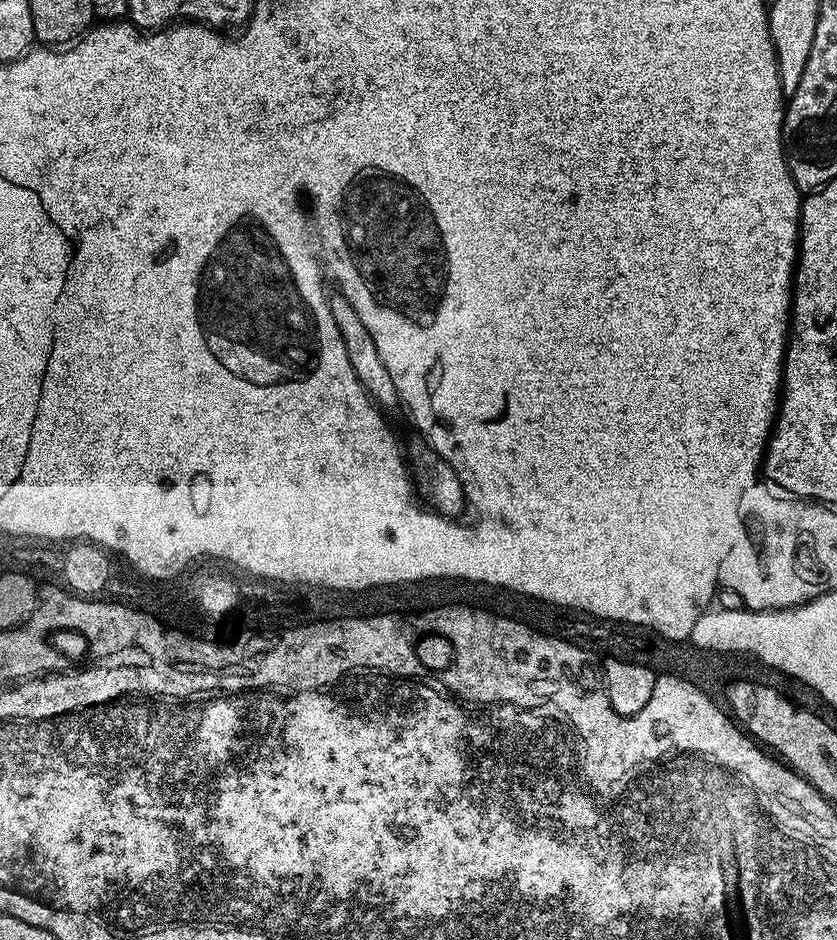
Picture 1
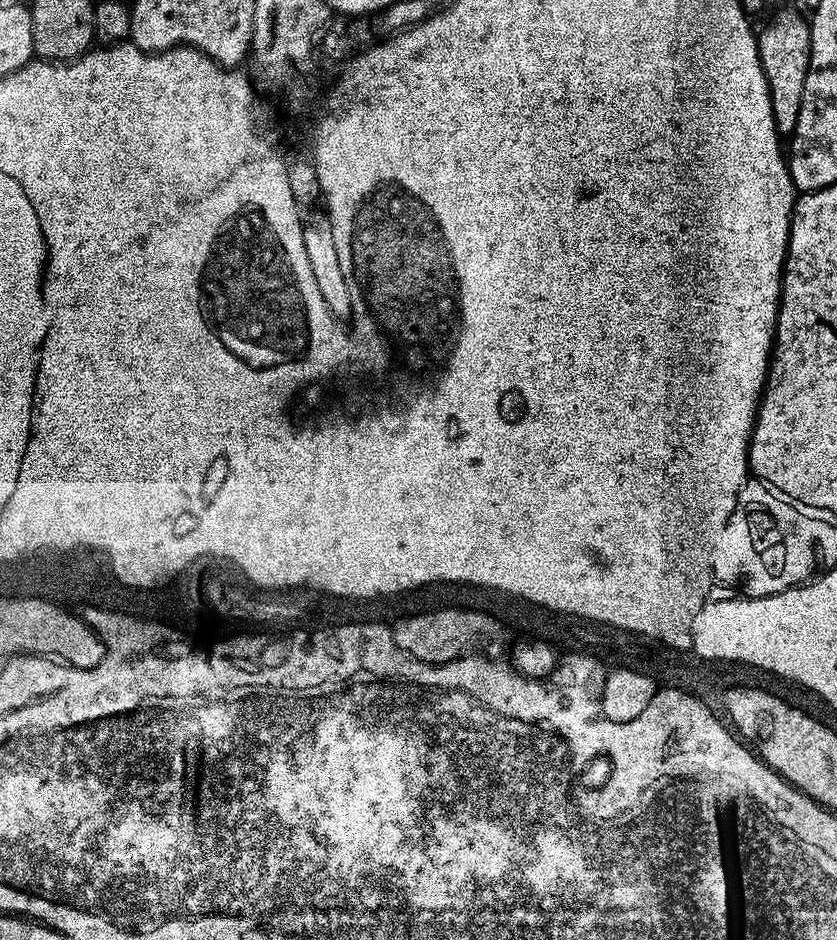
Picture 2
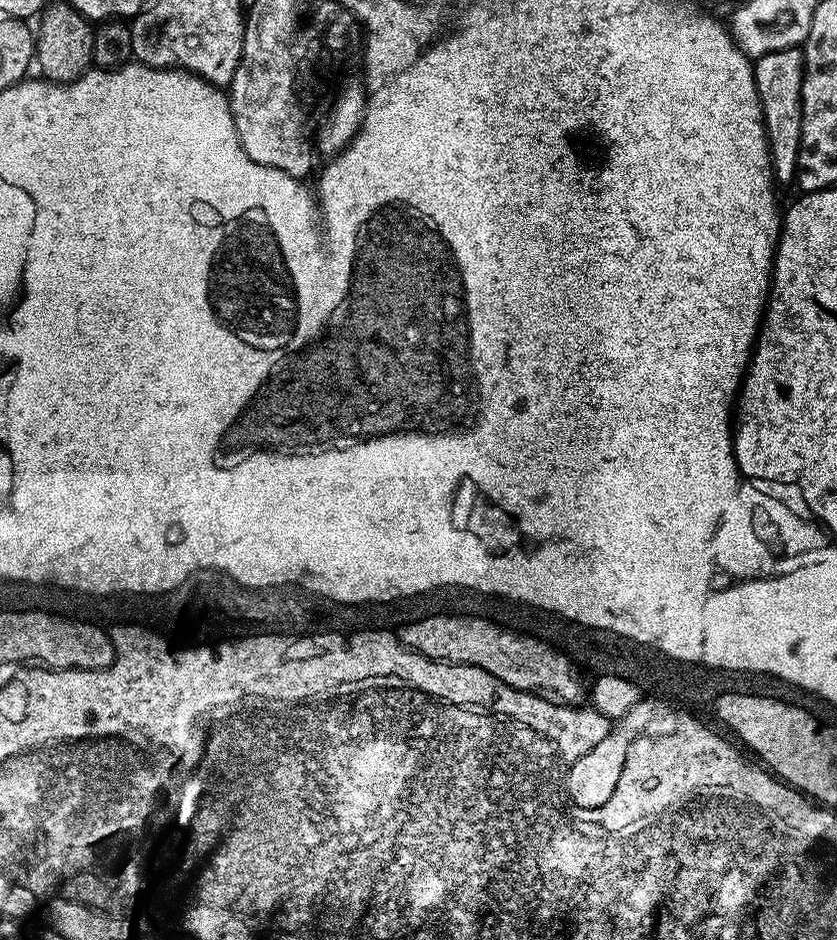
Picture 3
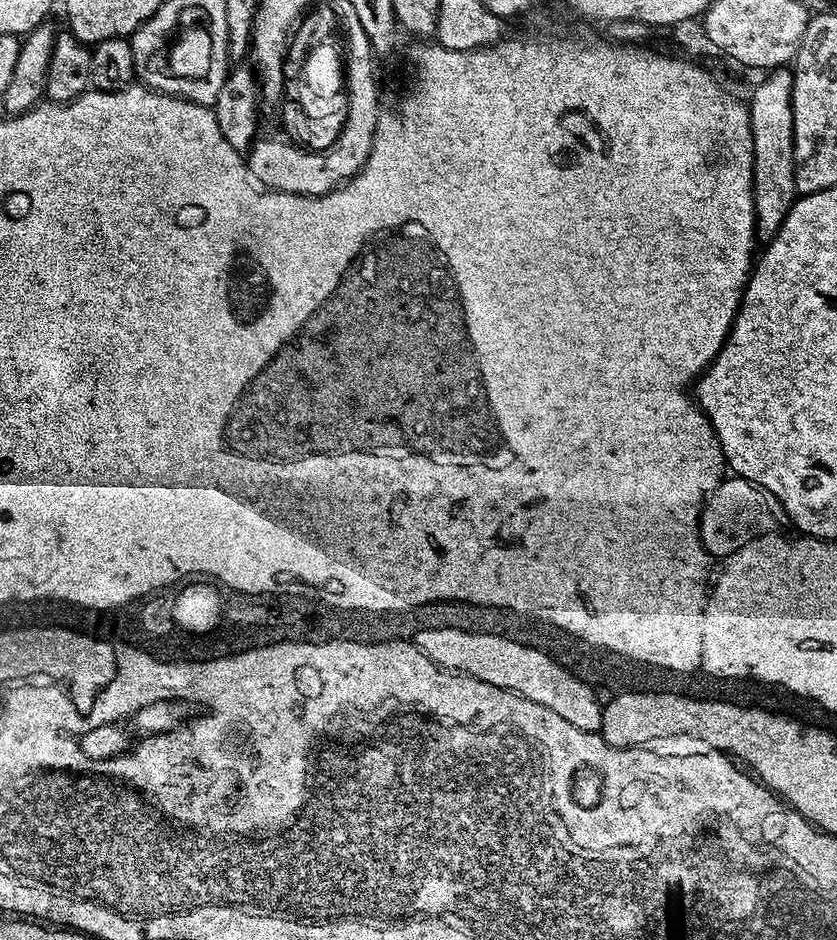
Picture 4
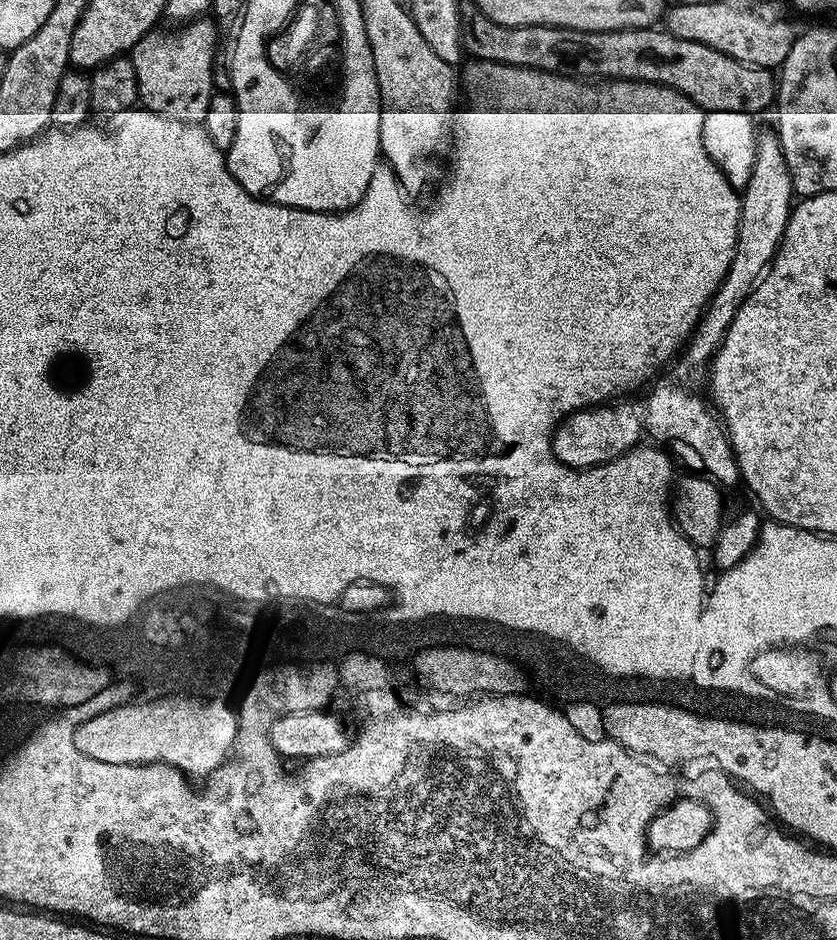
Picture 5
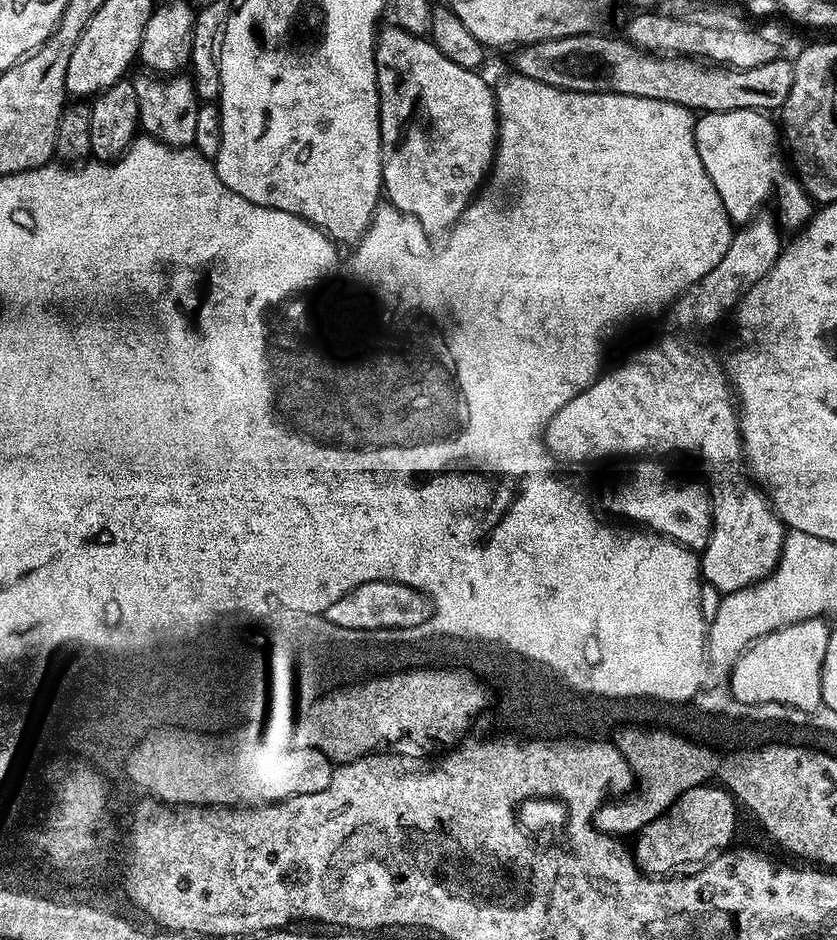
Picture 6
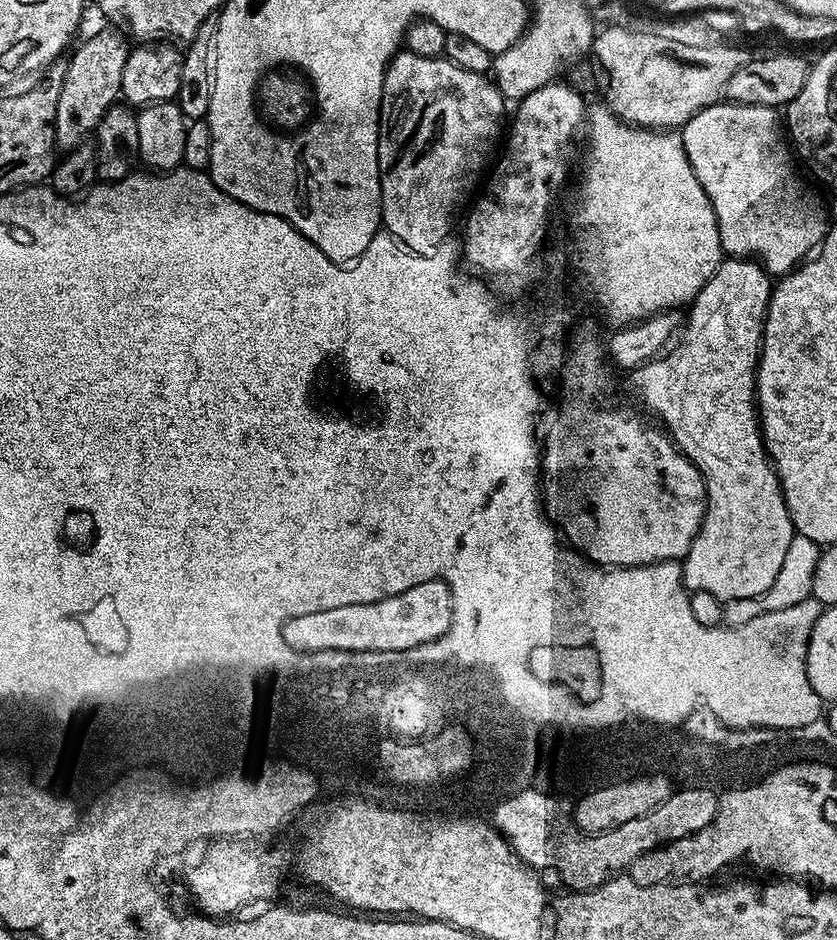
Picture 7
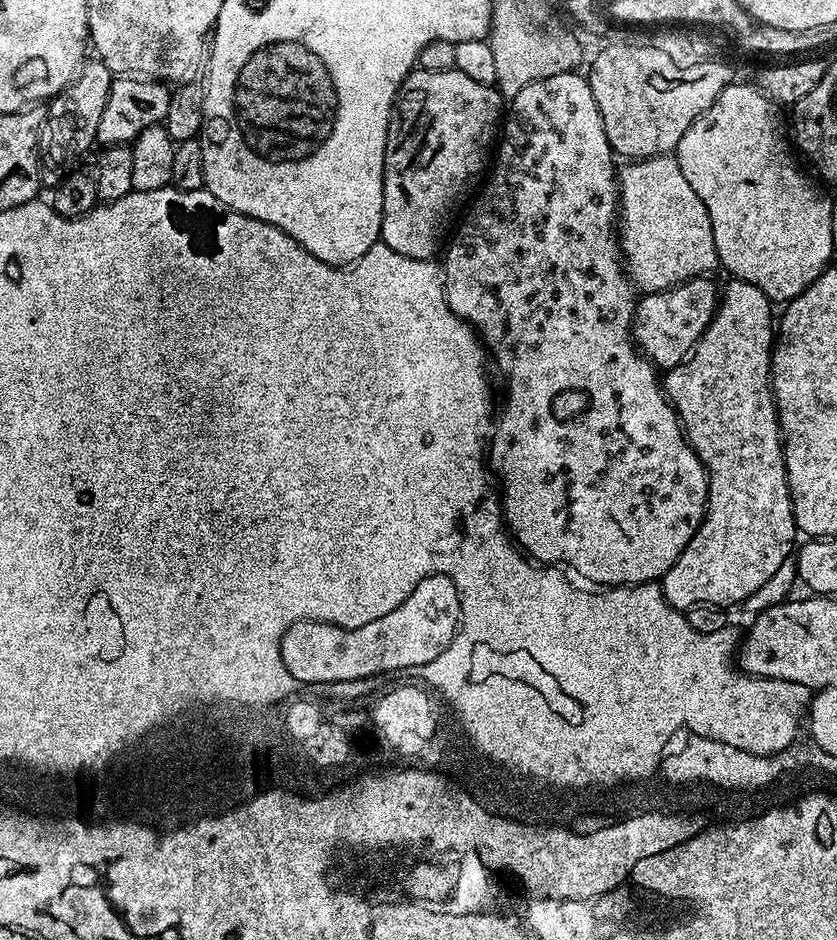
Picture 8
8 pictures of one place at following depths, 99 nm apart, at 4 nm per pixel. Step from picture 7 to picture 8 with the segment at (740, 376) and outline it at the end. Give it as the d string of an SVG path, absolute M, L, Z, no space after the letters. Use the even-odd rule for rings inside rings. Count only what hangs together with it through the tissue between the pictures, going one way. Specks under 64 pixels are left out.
M735 278L727 281L729 284L723 285L718 296L716 312L712 316L712 321L708 323L708 329L700 335L700 341L692 349L687 360L678 366L667 369L662 376L662 391L668 398L668 403L676 412L676 417L680 419L680 426L684 430L684 436L688 444L696 452L696 457L702 462L704 472L708 475L708 503L704 509L704 518L700 521L698 530L693 532L690 542L679 549L680 556L671 561L668 566L668 573L662 578L662 587L666 602L672 608L689 610L695 604L740 604L743 605L754 594L754 590L760 589L767 580L777 572L778 566L786 562L793 555L798 529L794 510L792 509L792 495L788 489L788 471L784 465L784 445L780 434L780 419L776 416L776 399L772 397L772 349L774 347L774 312L772 316L773 301L745 280Z

